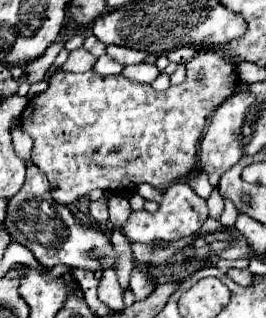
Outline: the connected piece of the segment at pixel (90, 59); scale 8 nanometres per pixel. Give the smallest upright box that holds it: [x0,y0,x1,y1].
[61,47,97,73]

